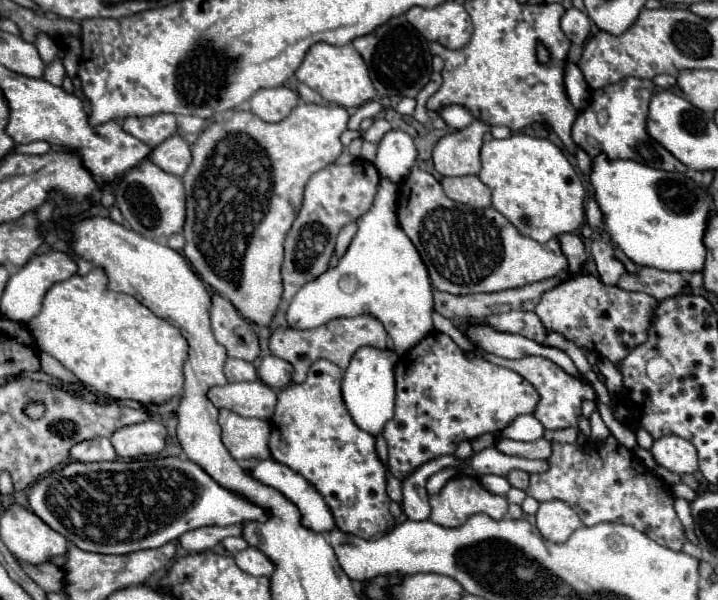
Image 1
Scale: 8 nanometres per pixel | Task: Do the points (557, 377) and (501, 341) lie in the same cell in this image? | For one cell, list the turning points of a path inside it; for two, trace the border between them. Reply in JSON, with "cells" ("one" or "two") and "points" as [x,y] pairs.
{"cells":"two","points":[[481,351],[506,359],[519,359],[530,355],[548,358],[551,362],[557,364],[559,368],[563,368],[567,374],[582,377]]}

